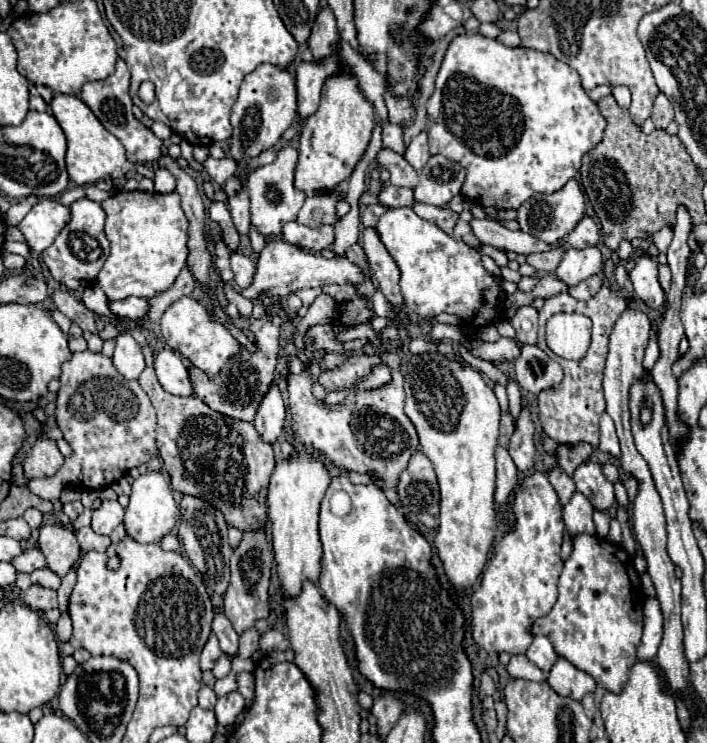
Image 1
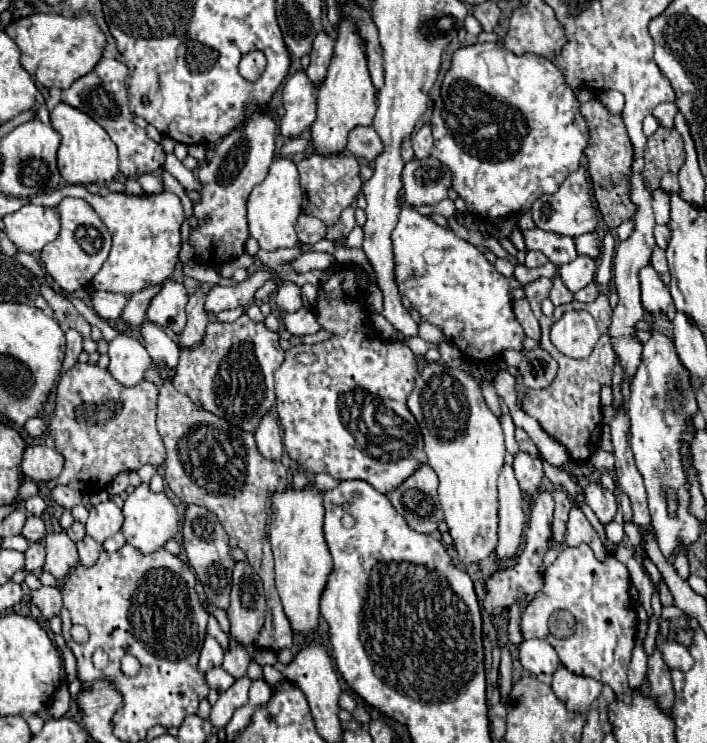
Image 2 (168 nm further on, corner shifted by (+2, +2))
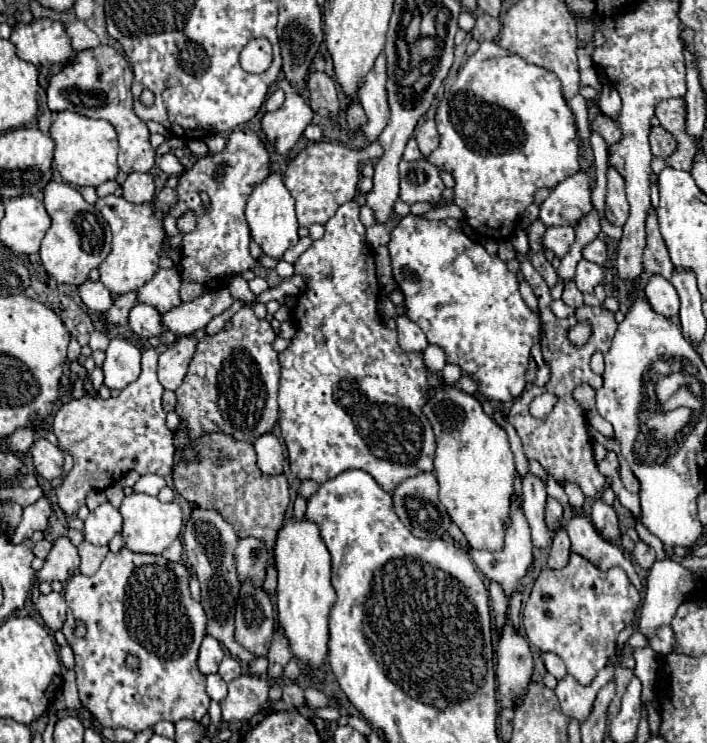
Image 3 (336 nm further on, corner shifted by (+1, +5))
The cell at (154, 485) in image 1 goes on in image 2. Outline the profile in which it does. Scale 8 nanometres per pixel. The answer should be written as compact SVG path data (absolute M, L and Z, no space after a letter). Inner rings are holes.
M141 482L135 488L135 492L127 496L123 504L123 516L125 516L125 522L123 522L121 532L125 534L127 542L139 548L143 554L155 552L157 548L165 546L165 542L173 538L179 530L179 516L173 502L167 498L165 492L153 492L147 482Z

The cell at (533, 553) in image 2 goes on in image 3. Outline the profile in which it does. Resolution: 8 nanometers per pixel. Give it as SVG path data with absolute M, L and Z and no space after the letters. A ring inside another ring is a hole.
M548 497L548 503L546 503L546 525L552 531L556 531L556 529L562 527L562 513L564 513L562 505L556 499Z

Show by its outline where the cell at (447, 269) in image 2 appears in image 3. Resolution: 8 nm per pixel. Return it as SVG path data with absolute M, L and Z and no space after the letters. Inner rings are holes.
M406 215L392 229L390 235L392 235L392 239L388 243L388 249L390 249L390 259L392 259L392 275L394 275L394 281L398 283L398 287L402 289L402 295L404 295L404 315L424 331L430 345L438 345L446 353L446 363L458 365L464 375L472 377L478 383L478 393L484 395L488 401L506 403L506 401L514 401L516 397L520 397L520 393L524 391L524 383L526 383L524 373L528 371L528 365L530 365L530 349L532 349L534 343L540 341L540 317L538 317L536 311L532 311L524 303L524 299L522 299L522 295L518 291L516 275L506 269L506 263L500 261L498 255L490 255L480 243L474 243L462 231L450 229L444 221L426 221L426 219L416 217L416 215Z

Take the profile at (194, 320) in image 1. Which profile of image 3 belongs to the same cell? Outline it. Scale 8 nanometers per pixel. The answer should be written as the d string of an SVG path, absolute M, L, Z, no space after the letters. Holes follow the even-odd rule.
M176 267L158 269L156 275L138 289L138 299L156 307L160 313L166 313L168 309L174 309L176 305L182 303L178 289L180 289L178 269Z

